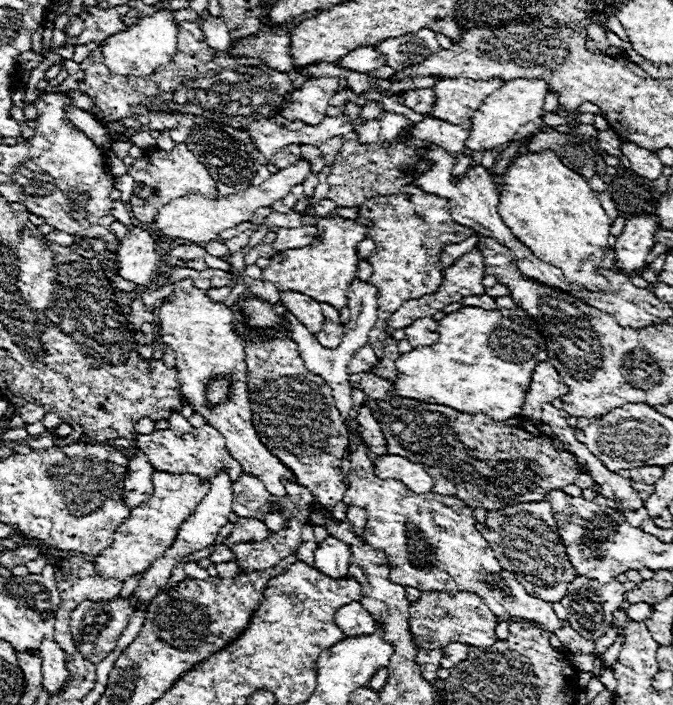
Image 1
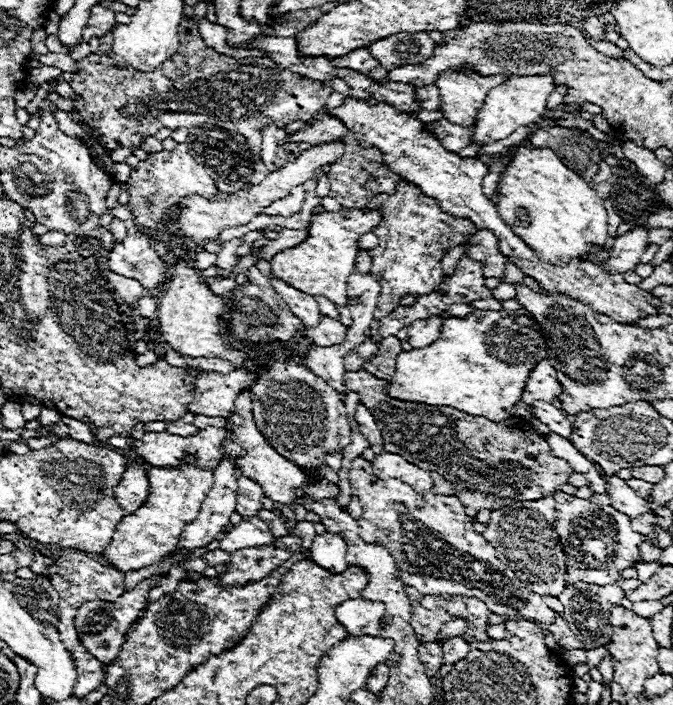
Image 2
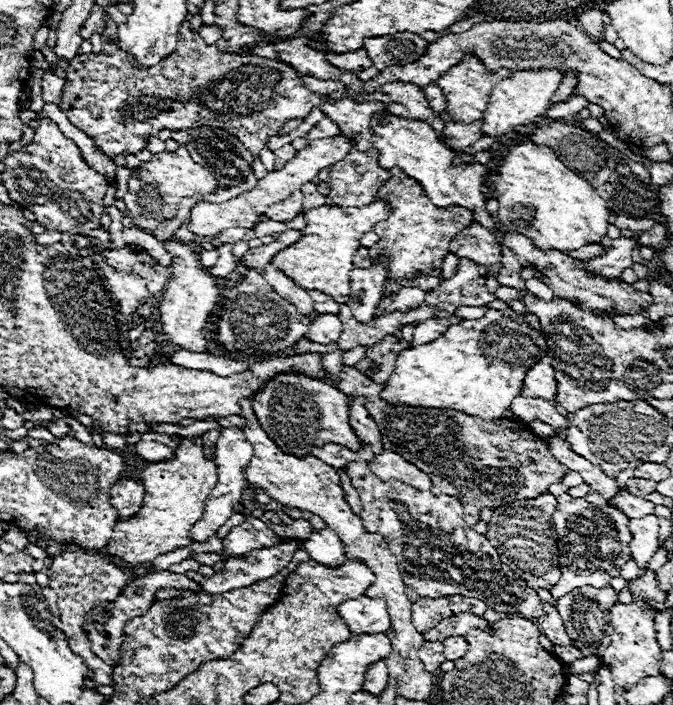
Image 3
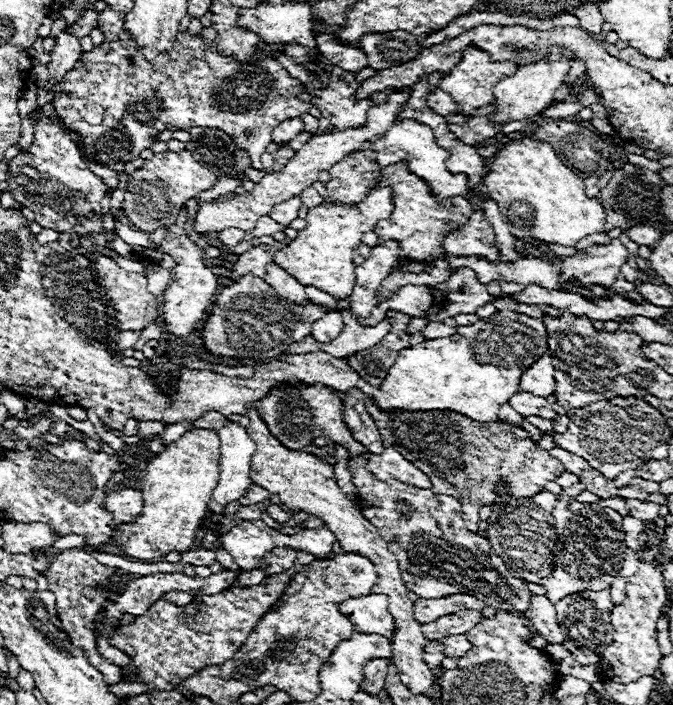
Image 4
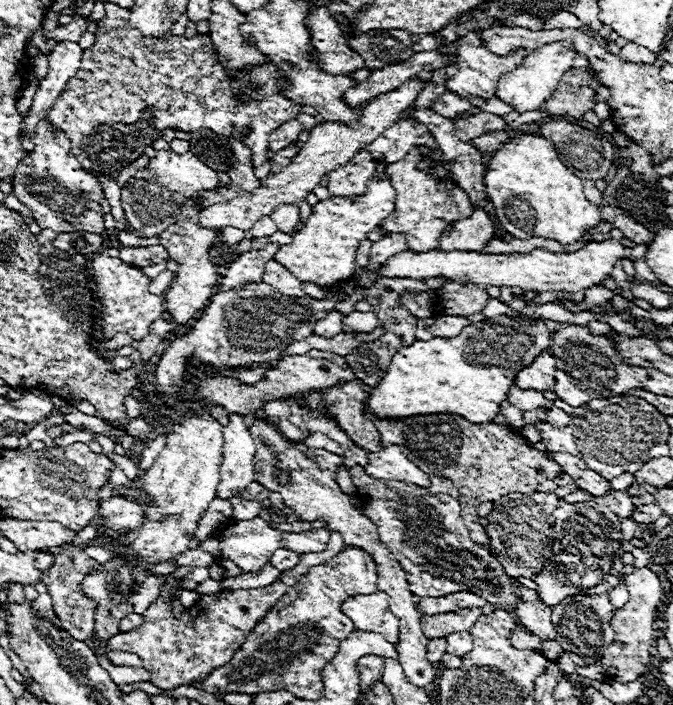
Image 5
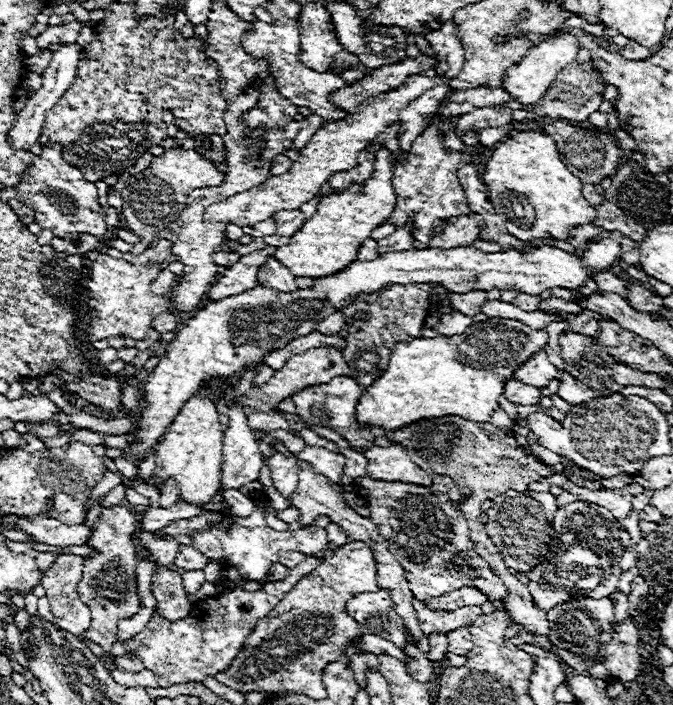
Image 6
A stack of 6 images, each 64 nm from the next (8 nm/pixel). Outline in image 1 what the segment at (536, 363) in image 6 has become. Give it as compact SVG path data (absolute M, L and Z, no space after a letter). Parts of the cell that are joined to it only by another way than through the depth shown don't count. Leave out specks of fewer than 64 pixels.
M540 362L532 374L532 382L528 386L522 416L534 422L540 422L542 404L552 402L554 398L560 398L564 394L568 394L568 386L564 384L556 368L550 366L548 362Z

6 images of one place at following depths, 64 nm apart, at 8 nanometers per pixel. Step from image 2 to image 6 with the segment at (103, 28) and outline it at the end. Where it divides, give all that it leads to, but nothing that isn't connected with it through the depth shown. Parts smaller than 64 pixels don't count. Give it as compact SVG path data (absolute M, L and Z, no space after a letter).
M74 20L70 24L60 24L60 26L48 26L38 38L38 48L44 50L48 48L50 44L74 44L78 34L82 30L82 22Z

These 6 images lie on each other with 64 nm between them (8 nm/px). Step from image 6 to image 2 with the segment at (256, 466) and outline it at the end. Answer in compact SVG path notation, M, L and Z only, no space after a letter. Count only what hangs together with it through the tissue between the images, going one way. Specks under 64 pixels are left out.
M226 438L224 442L224 450L230 454L230 460L220 462L220 466L214 470L214 486L210 488L210 494L206 496L206 500L202 502L202 508L198 512L198 516L186 524L186 528L182 530L182 544L178 544L178 548L170 554L176 554L178 550L192 550L192 548L204 548L206 544L210 544L218 532L222 532L222 528L228 524L230 514L236 508L236 496L238 496L238 484L236 484L236 476L234 476L234 460L242 454L242 448L234 442L230 442Z

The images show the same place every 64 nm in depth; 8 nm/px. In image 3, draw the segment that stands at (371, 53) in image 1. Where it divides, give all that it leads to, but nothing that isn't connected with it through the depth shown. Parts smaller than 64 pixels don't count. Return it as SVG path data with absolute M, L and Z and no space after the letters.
M360 48L358 52L346 52L346 54L334 54L334 52L326 52L326 58L332 66L342 68L342 70L366 70L372 66L372 60L368 58L366 50Z

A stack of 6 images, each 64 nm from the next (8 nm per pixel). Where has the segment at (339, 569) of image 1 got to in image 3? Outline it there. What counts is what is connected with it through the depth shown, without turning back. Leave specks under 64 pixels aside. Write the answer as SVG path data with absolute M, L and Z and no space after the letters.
M330 528L314 530L306 542L300 542L300 546L312 560L318 560L320 564L336 568L344 562L344 544Z

